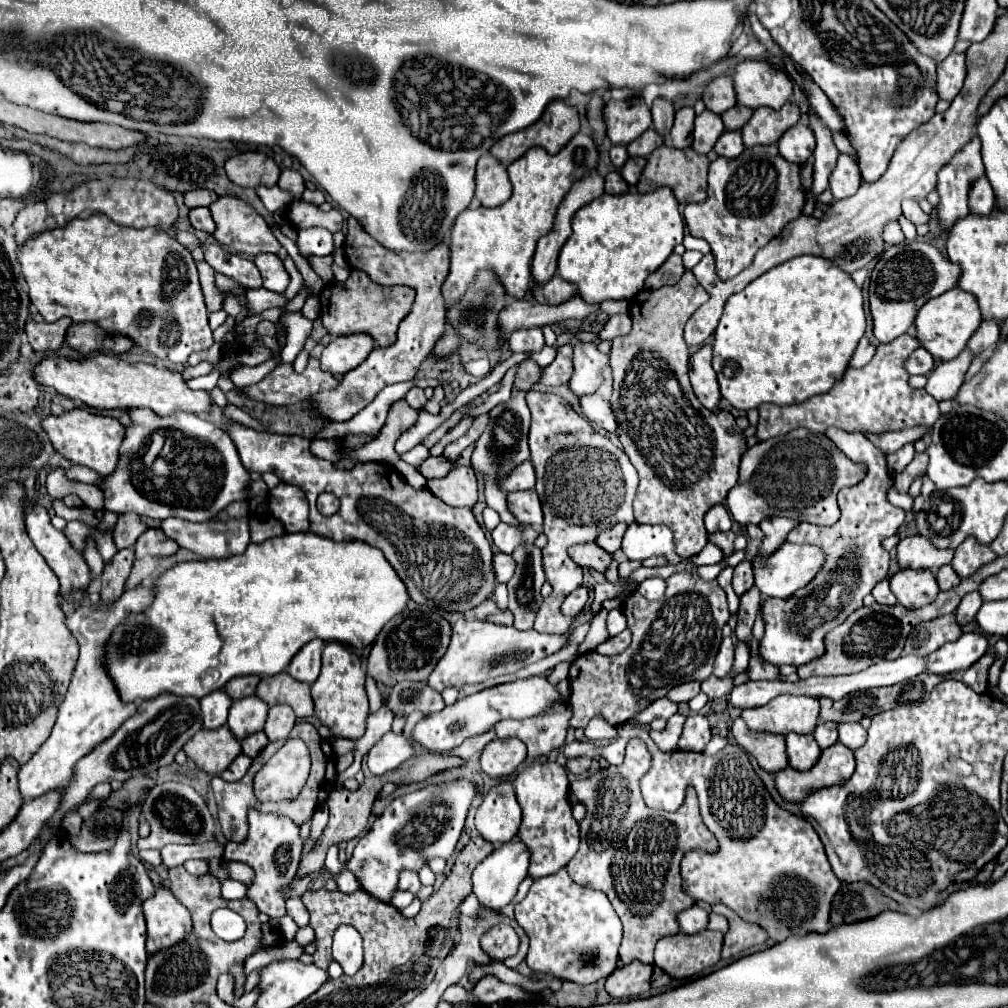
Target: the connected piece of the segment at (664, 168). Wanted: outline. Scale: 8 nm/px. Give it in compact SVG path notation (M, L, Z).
M663 144L661 148L655 148L651 156L647 156L647 166L643 170L643 176L637 184L639 192L653 192L661 186L673 188L679 204L689 204L689 202L703 202L707 198L707 168L709 160L707 156L699 156L693 152L693 148L679 150L675 146Z

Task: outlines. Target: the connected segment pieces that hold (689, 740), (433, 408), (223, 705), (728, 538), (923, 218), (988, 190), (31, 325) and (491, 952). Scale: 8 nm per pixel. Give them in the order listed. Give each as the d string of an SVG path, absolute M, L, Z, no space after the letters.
M691 714L683 726L683 734L679 738L679 750L701 752L709 740L711 740L711 724L707 716Z
M435 386L435 394L433 394L433 398L429 400L429 404L425 406L425 410L429 410L431 414L439 414L439 410L441 410L441 400L445 398L445 392L443 392L443 388L441 386Z
M211 692L211 696L205 696L201 700L201 712L203 712L203 726L209 730L221 728L227 722L227 712L231 706L231 698L227 692Z
M729 530L729 532L713 532L709 534L709 542L713 542L715 546L721 548L723 556L731 556L735 552L733 548L733 542L735 542L735 534Z
M905 200L905 202L903 202L903 214L905 214L905 218L909 218L915 226L917 226L917 224L927 224L927 222L931 222L931 216L925 214L915 200Z
M983 176L973 184L969 192L969 210L975 214L989 214L989 204L995 204L995 194L989 180Z
M61 318L51 324L29 320L25 326L25 332L27 332L29 344L33 346L35 352L51 352L63 344L69 326L71 326L71 318Z
M495 924L481 936L481 948L491 960L505 960L517 952L519 938L511 926Z

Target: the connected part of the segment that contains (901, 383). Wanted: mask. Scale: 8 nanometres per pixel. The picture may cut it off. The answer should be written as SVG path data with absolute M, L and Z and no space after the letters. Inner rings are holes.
M903 334L889 344L879 344L873 360L863 368L849 368L843 376L833 384L827 394L805 400L803 404L791 406L761 406L761 424L757 424L757 436L761 440L787 434L795 428L807 428L811 432L825 432L829 426L837 426L849 432L889 432L903 430L909 426L927 424L933 426L941 416L937 402L925 390L913 390L907 384L909 374L903 370L903 362L907 356L919 348L917 338Z

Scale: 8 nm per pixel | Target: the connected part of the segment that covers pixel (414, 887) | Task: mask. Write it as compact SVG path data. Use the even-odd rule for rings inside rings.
M411 870L401 872L401 876L399 876L399 884L397 884L397 890L409 890L409 892L417 894L419 888L421 888L421 882L419 882L417 872L411 872Z

